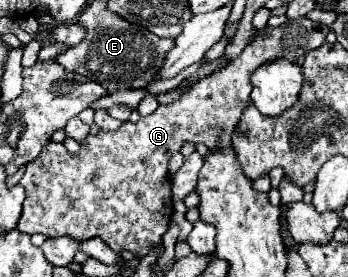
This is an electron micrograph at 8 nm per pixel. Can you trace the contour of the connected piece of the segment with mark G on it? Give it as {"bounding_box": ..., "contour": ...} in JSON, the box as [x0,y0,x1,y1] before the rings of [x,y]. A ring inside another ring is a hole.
{"bounding_box":[17,16,329,258],"contour":[[[301,16],[297,20],[287,20],[281,26],[265,26],[255,32],[253,42],[245,46],[245,50],[231,60],[225,68],[217,70],[215,74],[199,80],[189,92],[185,92],[179,100],[167,106],[159,106],[153,114],[141,118],[139,122],[123,122],[123,126],[115,132],[99,132],[97,136],[87,136],[81,142],[79,154],[69,154],[63,144],[49,142],[41,156],[27,164],[27,170],[21,178],[21,186],[25,188],[25,202],[23,214],[17,222],[17,230],[25,234],[45,234],[47,238],[55,236],[73,236],[77,240],[87,240],[99,236],[111,250],[115,252],[135,252],[143,258],[153,246],[161,246],[161,236],[169,228],[173,200],[171,200],[171,182],[167,176],[169,158],[181,150],[183,142],[203,142],[209,148],[227,148],[231,140],[231,132],[241,116],[245,104],[249,104],[249,72],[253,68],[267,64],[271,60],[287,58],[289,62],[301,62],[303,56],[325,44],[325,36],[329,33],[329,26],[309,20]]]}

